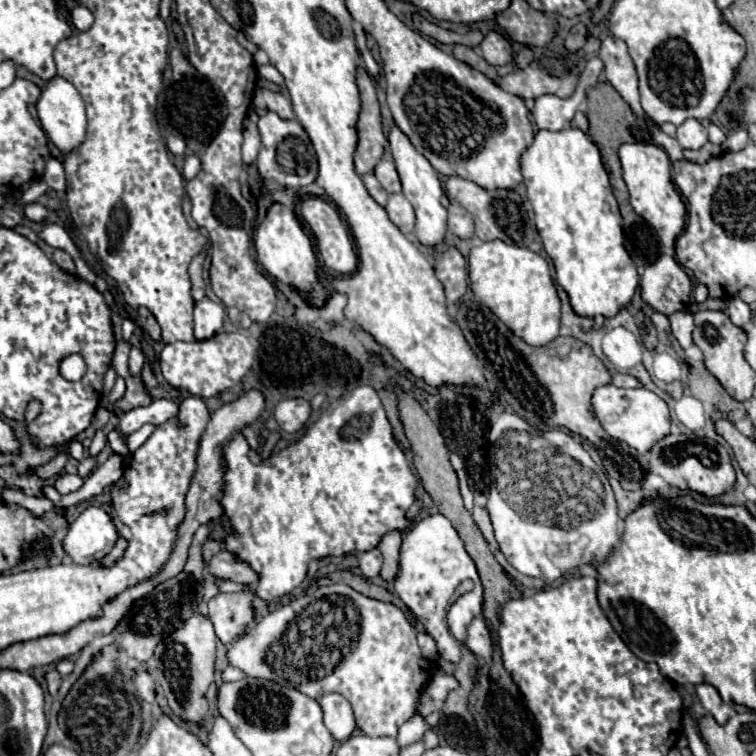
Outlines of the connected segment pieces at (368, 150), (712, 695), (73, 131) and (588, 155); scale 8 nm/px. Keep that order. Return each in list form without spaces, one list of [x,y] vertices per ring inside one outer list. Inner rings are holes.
[[[358,66],[358,90],[360,90],[360,100],[362,100],[362,110],[356,122],[356,132],[358,132],[358,144],[354,152],[354,166],[356,172],[368,174],[374,170],[376,162],[384,154],[386,146],[386,136],[382,130],[382,120],[380,120],[380,106],[376,98],[376,88],[364,66]]]
[[[698,684],[696,686],[696,694],[698,694],[698,700],[702,702],[702,706],[720,722],[720,724],[724,724],[734,712],[722,702],[722,698],[720,698],[720,694],[718,694],[718,690],[714,688],[714,686],[710,686],[710,684]]]
[[[56,76],[52,78],[52,82],[48,82],[48,86],[42,90],[40,94],[40,100],[36,104],[36,110],[38,110],[38,118],[40,118],[40,124],[42,128],[46,130],[48,138],[54,142],[54,146],[62,152],[62,154],[70,154],[72,150],[76,150],[84,138],[86,138],[86,114],[84,114],[84,102],[82,98],[78,96],[76,88]]]
[[[576,128],[560,132],[538,130],[532,146],[524,152],[524,158],[520,158],[520,166],[527,190],[523,206],[530,228],[534,228],[542,239],[545,252],[542,258],[548,262],[548,256],[554,264],[555,282],[568,294],[572,310],[584,318],[616,316],[630,304],[638,288],[638,274],[630,254],[624,248],[622,216],[618,212],[618,204],[612,194],[608,174],[602,166],[596,144],[582,130]]]

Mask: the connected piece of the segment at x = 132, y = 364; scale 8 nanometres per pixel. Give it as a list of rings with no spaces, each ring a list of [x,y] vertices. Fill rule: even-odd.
[[[132,348],[132,350],[130,350],[130,360],[128,360],[128,370],[130,370],[130,374],[132,374],[132,376],[140,376],[144,362],[146,362],[146,358],[144,358],[142,350]]]

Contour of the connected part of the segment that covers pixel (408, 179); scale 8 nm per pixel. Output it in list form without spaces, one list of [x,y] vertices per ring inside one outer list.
[[[396,124],[390,126],[388,140],[390,140],[390,150],[392,150],[392,158],[394,158],[396,170],[400,174],[402,194],[414,206],[414,214],[416,214],[416,238],[422,244],[426,244],[426,246],[434,246],[434,244],[442,242],[444,234],[446,234],[446,208],[440,204],[440,198],[442,198],[444,190],[442,190],[442,184],[440,184],[438,172],[412,146],[412,142],[408,142],[408,136]]]

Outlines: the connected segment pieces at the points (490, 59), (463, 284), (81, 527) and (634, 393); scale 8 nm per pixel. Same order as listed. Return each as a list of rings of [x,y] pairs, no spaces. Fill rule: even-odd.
[[[490,30],[484,38],[484,42],[480,44],[482,52],[484,52],[484,60],[488,64],[494,64],[494,66],[504,66],[512,60],[512,42],[508,36],[504,36],[502,32],[498,30]]]
[[[448,246],[444,252],[438,254],[434,268],[436,268],[438,280],[444,284],[448,304],[458,304],[468,290],[466,258],[456,246]]]
[[[98,506],[86,508],[64,538],[64,550],[76,564],[88,566],[102,560],[118,540],[116,526],[108,512]]]
[[[612,384],[600,386],[592,394],[592,408],[598,422],[612,438],[626,442],[628,446],[636,448],[640,454],[646,454],[660,438],[670,434],[668,404],[662,398],[658,398],[654,392],[646,390],[644,386],[630,390],[616,388]]]

